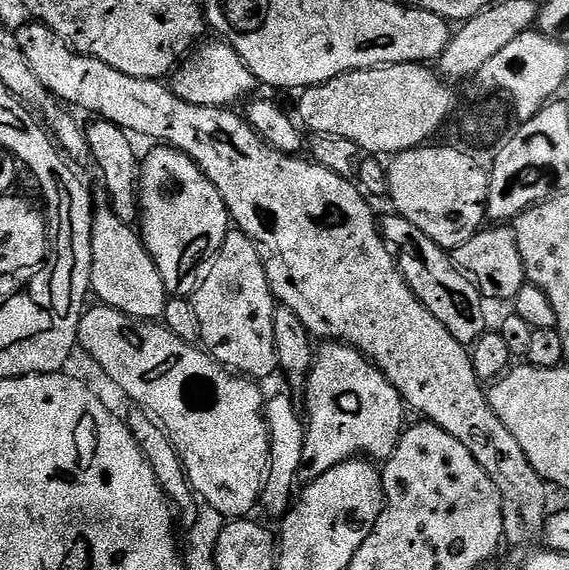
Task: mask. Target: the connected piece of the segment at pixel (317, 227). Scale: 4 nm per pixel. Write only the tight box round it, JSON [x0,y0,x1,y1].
[16,21,550,547]

